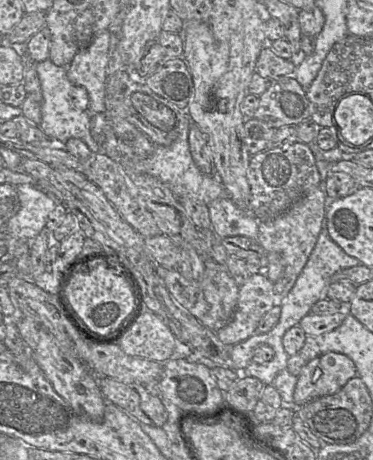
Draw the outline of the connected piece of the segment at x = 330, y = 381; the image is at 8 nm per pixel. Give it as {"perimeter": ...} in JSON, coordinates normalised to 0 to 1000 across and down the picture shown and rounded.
{"perimeter":[[[879,765],[828,785],[796,820],[786,857],[794,885],[906,852],[957,817],[949,787],[922,770]]]}

